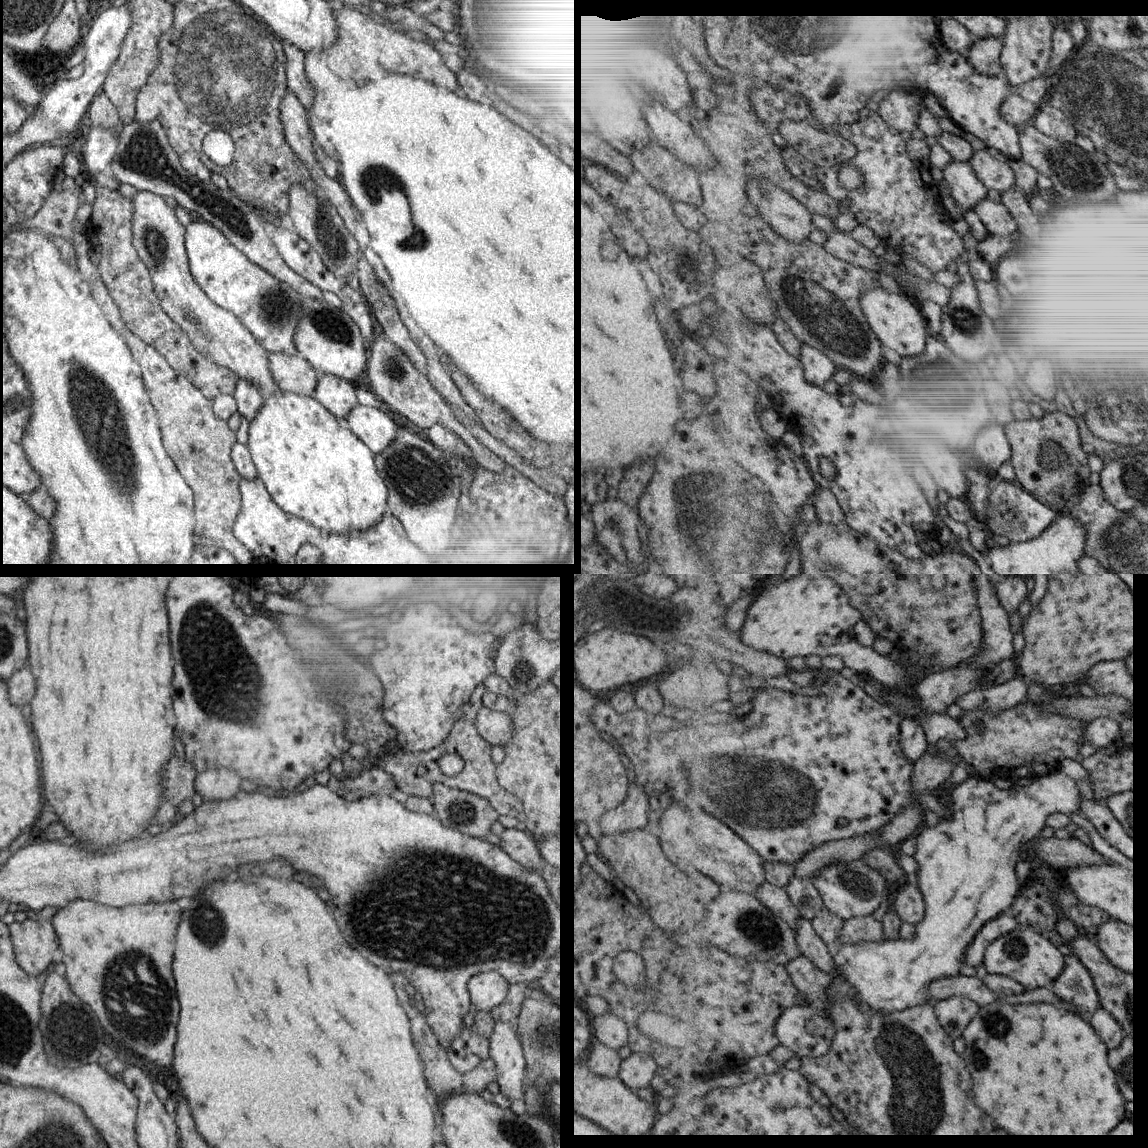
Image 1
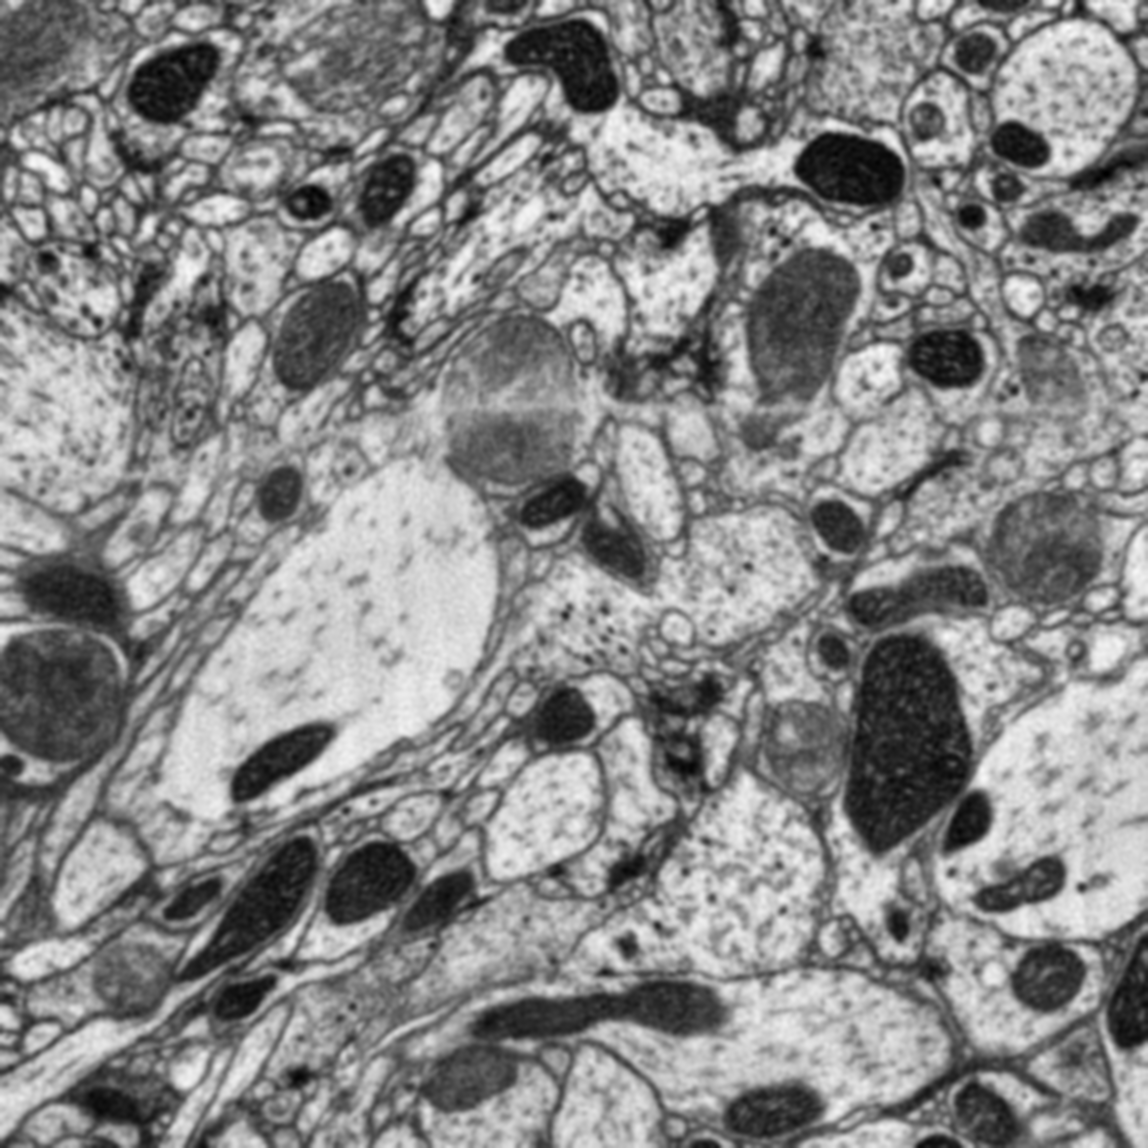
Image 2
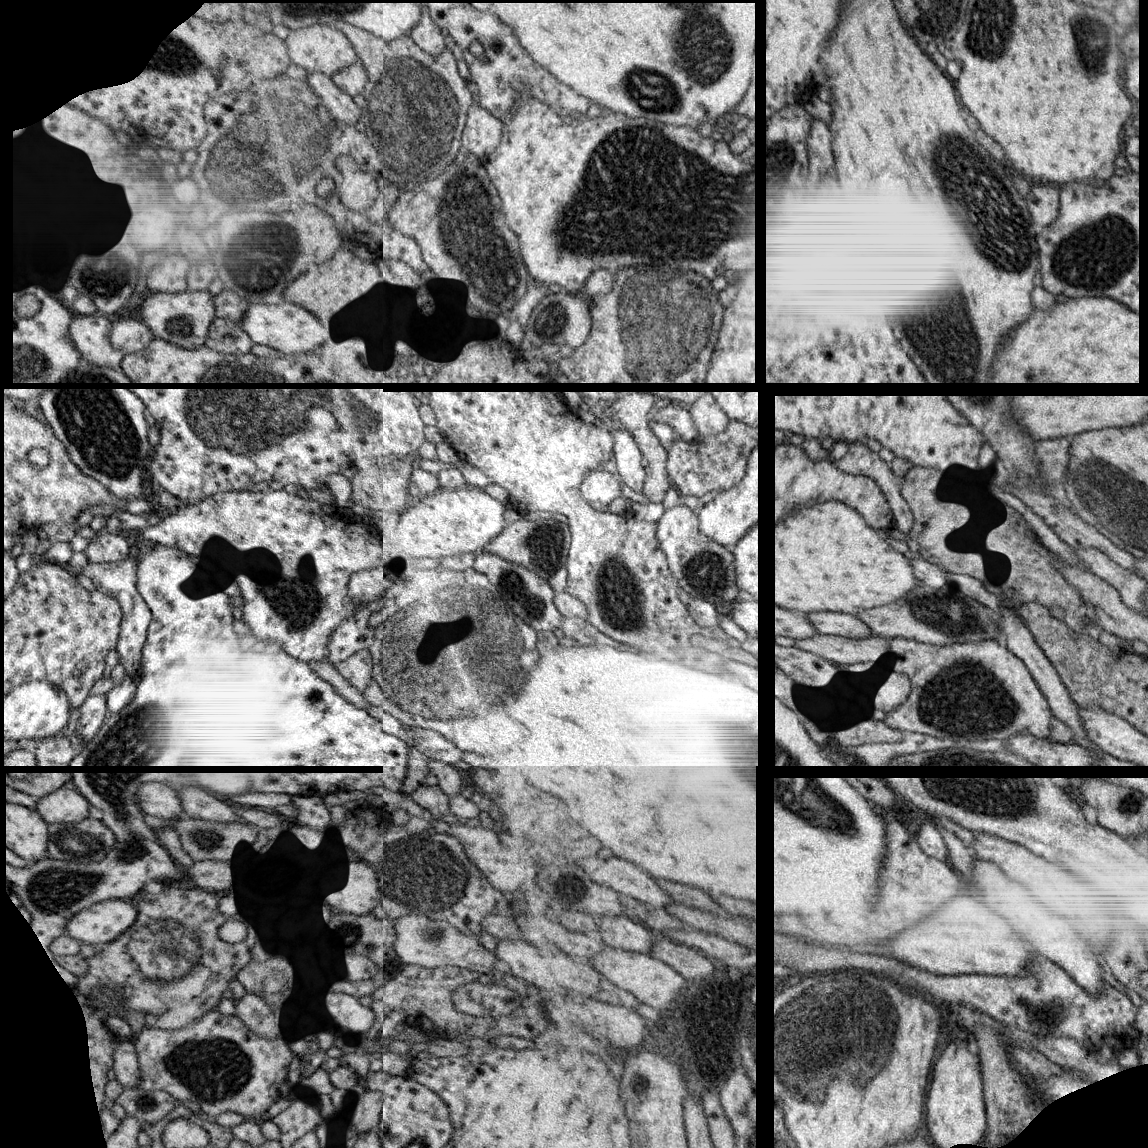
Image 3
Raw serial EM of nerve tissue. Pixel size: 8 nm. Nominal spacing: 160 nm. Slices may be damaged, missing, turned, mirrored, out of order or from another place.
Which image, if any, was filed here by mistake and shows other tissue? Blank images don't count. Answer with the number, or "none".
none

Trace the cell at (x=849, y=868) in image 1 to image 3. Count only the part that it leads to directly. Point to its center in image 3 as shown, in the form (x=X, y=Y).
(x=183, y=319)

